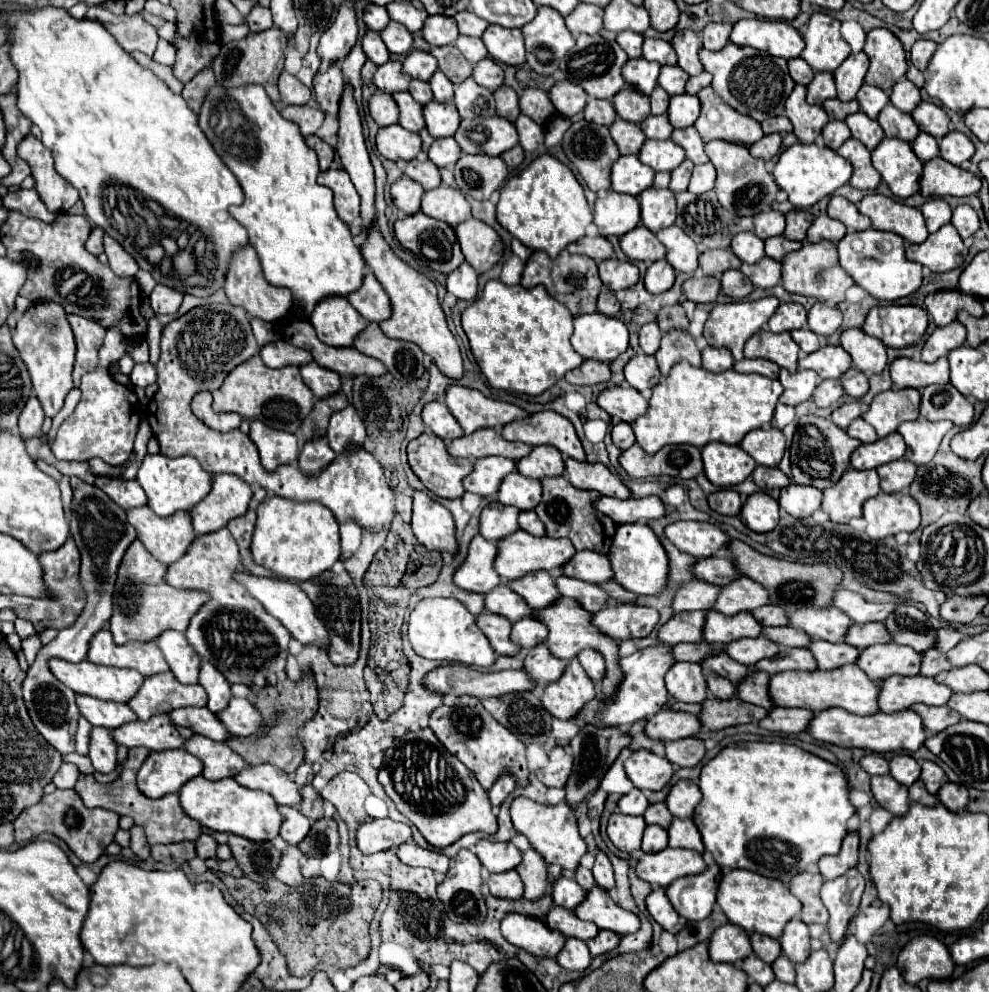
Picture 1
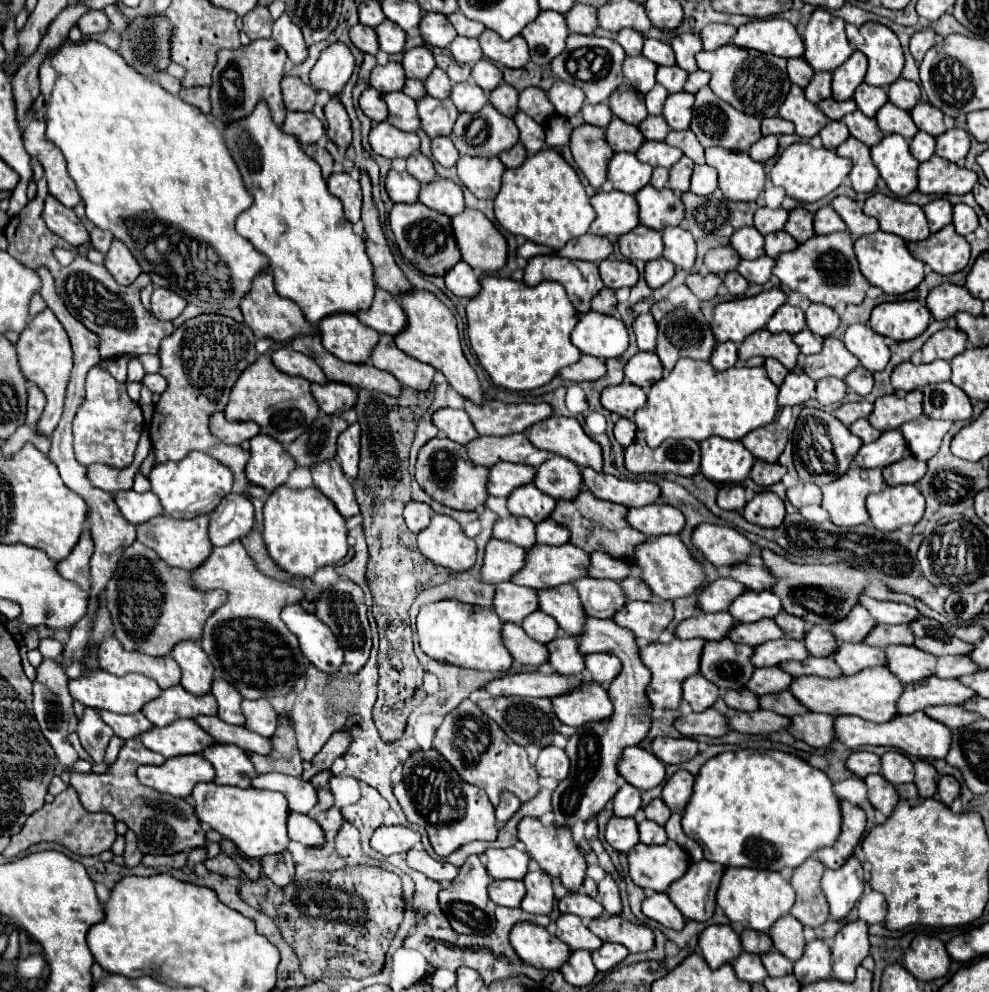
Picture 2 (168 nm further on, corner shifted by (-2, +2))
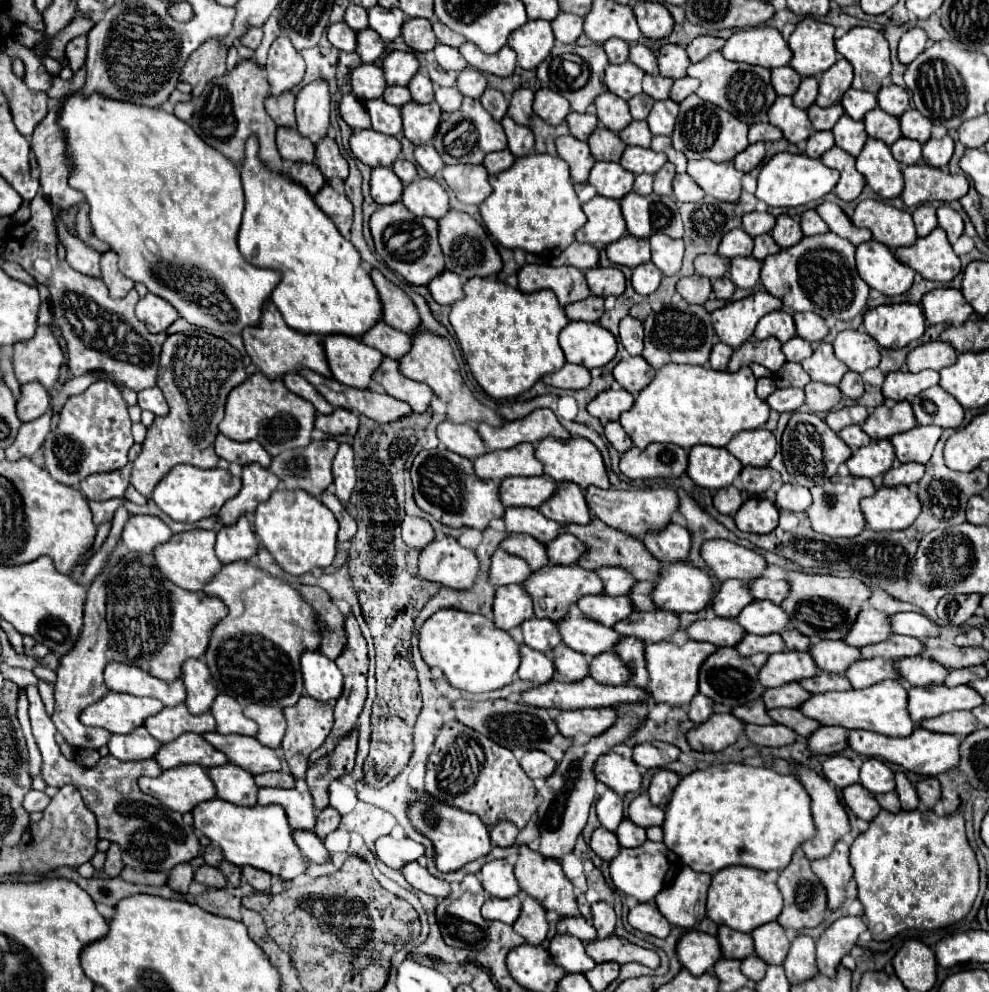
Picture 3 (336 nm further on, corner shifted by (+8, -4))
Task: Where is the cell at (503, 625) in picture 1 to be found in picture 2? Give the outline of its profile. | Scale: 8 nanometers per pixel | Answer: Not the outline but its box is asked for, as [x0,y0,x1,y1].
[502,623,548,667]

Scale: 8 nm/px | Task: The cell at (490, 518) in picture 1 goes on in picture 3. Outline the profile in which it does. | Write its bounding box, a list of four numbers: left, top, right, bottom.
[500,533,550,571]

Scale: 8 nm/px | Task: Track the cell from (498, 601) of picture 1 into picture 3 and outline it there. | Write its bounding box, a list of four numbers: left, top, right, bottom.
[492,585,534,631]

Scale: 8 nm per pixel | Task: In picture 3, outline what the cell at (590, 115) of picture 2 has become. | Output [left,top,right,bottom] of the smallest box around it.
[566,113,598,141]

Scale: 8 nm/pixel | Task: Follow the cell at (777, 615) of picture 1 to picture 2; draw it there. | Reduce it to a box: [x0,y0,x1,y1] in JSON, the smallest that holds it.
[774,611,806,639]

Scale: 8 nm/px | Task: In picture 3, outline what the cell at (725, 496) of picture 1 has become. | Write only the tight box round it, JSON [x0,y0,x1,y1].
[714,487,742,515]

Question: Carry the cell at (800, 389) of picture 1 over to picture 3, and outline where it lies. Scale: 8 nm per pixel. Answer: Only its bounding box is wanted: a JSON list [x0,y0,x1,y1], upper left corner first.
[766,389,804,413]

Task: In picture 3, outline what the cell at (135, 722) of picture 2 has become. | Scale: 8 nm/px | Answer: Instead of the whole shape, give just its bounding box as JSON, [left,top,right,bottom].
[108,727,160,761]

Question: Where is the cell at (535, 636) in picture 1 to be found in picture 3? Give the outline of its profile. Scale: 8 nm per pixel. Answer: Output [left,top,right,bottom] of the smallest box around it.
[522,617,560,651]

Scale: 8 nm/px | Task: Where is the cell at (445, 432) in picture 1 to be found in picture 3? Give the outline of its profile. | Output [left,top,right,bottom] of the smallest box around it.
[436,421,488,459]

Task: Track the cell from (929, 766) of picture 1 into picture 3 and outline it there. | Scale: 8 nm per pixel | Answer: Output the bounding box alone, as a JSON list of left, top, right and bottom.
[896,773,920,811]

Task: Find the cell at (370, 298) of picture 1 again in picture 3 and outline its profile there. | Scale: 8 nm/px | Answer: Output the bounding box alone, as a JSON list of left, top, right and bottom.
[360,321,410,359]

